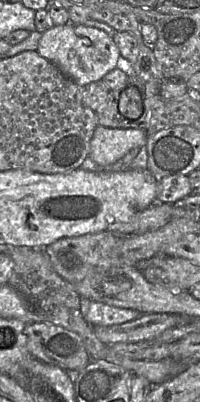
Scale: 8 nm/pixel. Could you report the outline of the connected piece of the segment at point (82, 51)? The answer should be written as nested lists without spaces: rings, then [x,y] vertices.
[[[71,22],[53,26],[42,33],[36,51],[82,87],[103,79],[106,74],[116,68],[118,59],[121,57],[117,45],[107,33],[95,27]]]

